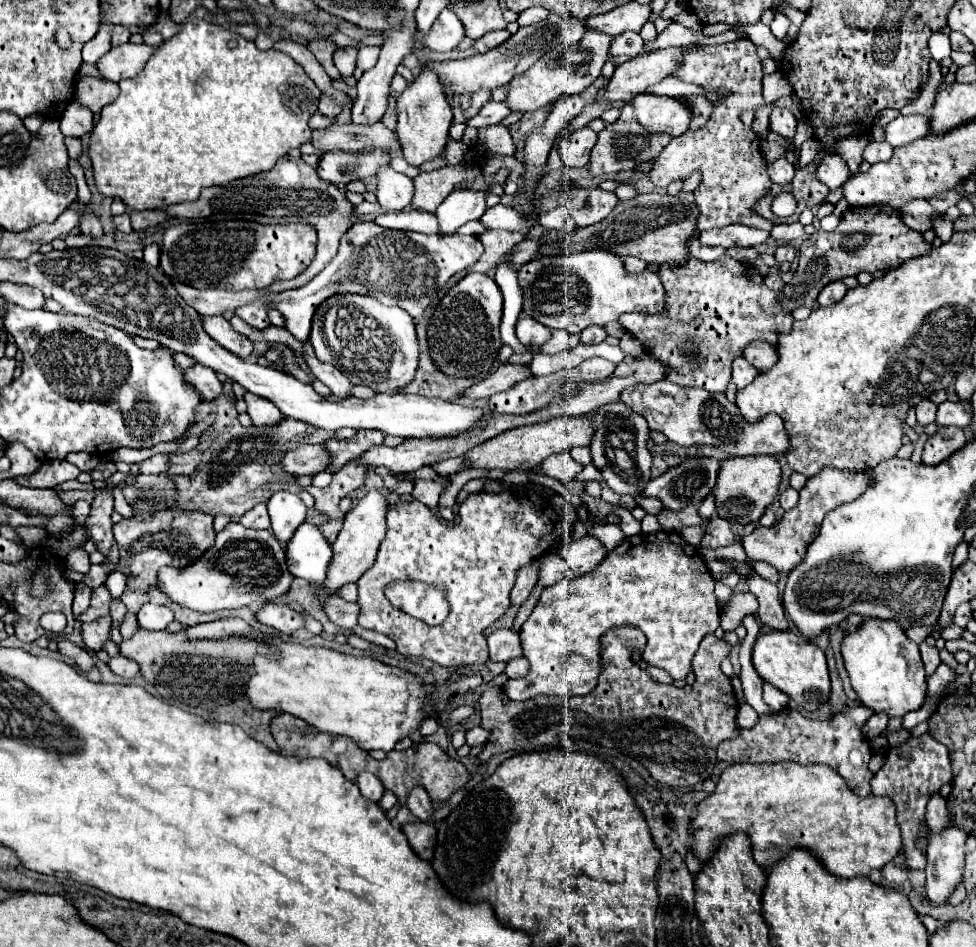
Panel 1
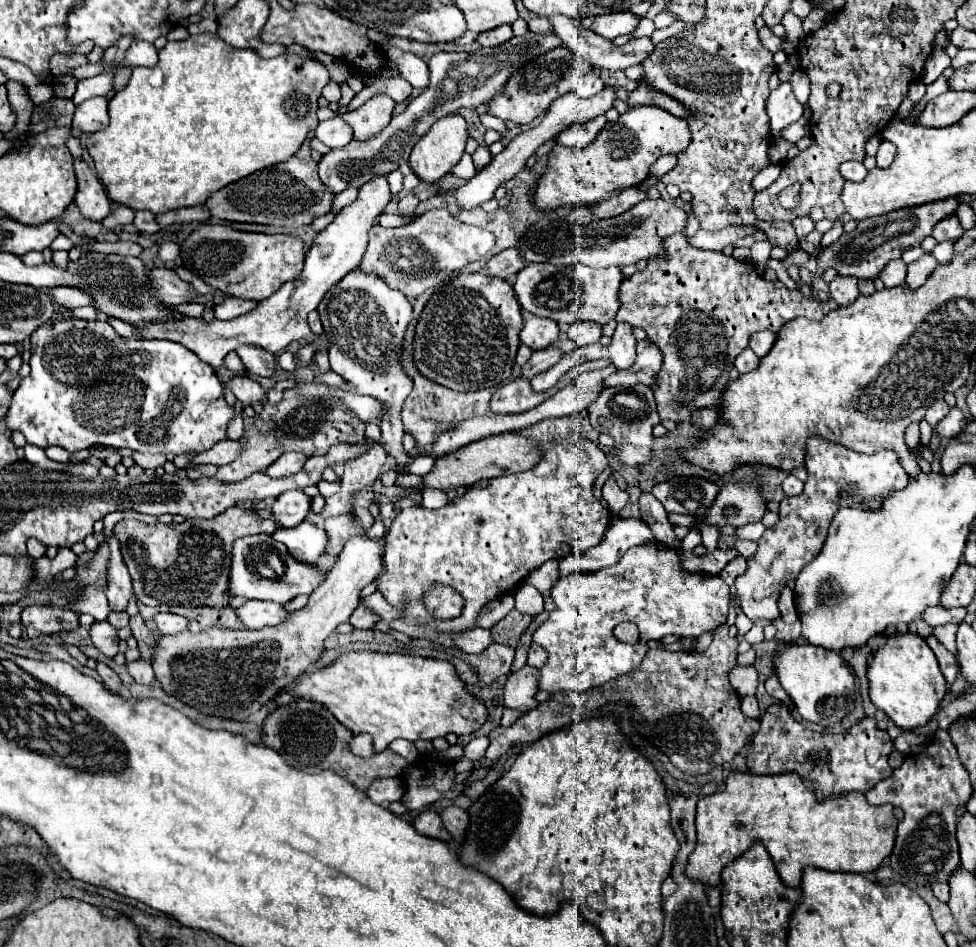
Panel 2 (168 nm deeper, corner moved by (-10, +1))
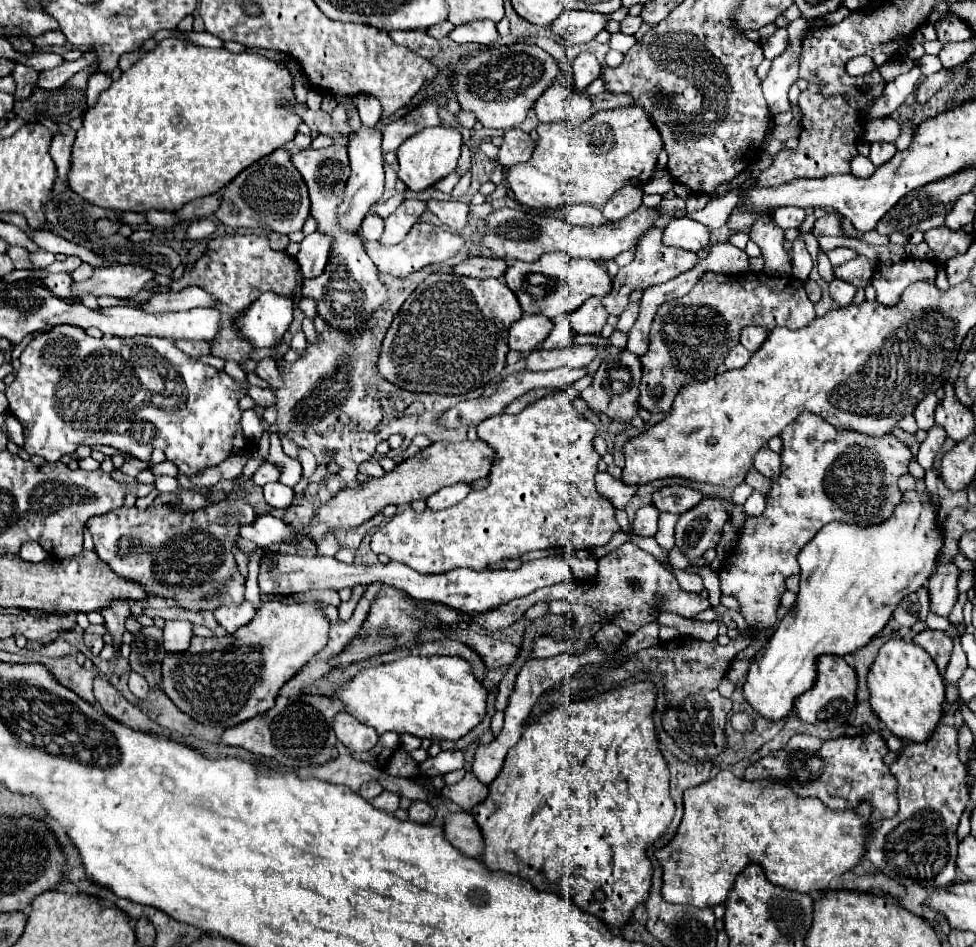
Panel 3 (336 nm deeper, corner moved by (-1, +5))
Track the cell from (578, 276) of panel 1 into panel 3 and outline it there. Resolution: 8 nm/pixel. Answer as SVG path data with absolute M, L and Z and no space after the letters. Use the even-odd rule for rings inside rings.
M545 253L533 263L513 261L503 277L507 287L517 295L525 313L535 315L539 311L549 319L561 313L573 313L589 297L603 299L611 291L611 279L605 265L589 259L571 259L565 253Z

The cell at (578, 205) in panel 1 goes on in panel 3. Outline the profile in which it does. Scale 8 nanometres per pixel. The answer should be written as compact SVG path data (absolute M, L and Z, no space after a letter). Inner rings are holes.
M627 185L621 191L617 191L613 199L609 199L609 203L603 207L603 215L609 217L611 221L619 221L641 207L641 197L643 197L643 191L639 187Z

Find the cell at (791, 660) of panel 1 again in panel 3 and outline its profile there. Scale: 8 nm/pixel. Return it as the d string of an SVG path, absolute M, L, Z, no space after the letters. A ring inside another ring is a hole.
M837 655L821 657L821 663L817 663L817 669L819 669L819 675L817 675L817 683L813 685L813 691L807 691L805 695L801 695L801 699L797 699L795 703L795 709L797 709L797 715L807 723L823 729L835 729L845 721L849 721L853 715L855 695L857 695L857 673L851 665L845 663L843 657L837 657Z

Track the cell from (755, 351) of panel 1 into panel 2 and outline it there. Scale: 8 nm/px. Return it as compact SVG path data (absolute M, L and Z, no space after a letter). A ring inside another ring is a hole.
M758 331L758 333L754 333L750 337L750 347L762 359L772 349L774 341L776 341L776 333L772 333L772 331Z

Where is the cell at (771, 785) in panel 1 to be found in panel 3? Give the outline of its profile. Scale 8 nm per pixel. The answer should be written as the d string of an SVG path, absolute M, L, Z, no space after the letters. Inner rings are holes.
M719 771L707 783L687 789L683 803L685 813L675 837L665 847L655 849L655 859L663 867L661 897L667 903L693 905L699 909L721 905L735 885L735 877L749 863L761 865L767 879L777 887L803 893L825 891L833 879L851 871L865 855L867 803L861 803L857 811L833 811L817 799L797 799L797 795L789 795L789 787L781 787L781 783L753 783L735 777L731 771Z

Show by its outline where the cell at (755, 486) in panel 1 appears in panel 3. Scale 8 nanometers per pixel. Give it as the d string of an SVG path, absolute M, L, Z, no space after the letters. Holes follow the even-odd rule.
M703 499L693 511L679 517L675 525L675 547L679 547L689 561L699 559L707 549L717 545L733 507L731 501Z

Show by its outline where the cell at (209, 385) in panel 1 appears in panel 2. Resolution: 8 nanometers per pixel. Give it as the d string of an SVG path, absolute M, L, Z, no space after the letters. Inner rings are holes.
M238 375L224 377L222 379L222 385L226 389L230 389L244 407L246 405L252 405L252 403L258 403L264 397L262 387L256 381L252 381L250 377L238 377Z

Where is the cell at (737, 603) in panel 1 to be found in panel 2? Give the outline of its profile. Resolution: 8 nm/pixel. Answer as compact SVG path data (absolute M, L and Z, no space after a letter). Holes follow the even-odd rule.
M818 437L810 439L810 443L808 443L806 469L808 469L808 481L804 483L804 493L798 497L782 499L778 523L764 531L764 535L758 541L758 551L748 561L748 571L744 575L740 575L734 583L736 591L740 595L740 607L750 621L756 621L756 619L774 621L780 617L776 601L778 601L782 589L786 587L786 581L790 577L798 577L798 573L820 553L824 539L828 535L828 525L830 525L836 509L842 503L856 503L856 507L862 507L862 509L878 509L882 499L886 499L886 495L908 485L908 475L892 451L880 451L878 455L858 455L842 445L826 443L824 439L818 439Z

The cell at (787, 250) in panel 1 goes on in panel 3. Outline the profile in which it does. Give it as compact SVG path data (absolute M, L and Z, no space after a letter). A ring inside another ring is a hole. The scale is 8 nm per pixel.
M833 211L833 213L827 213L823 215L821 219L815 221L815 227L813 227L813 235L815 237L821 237L821 235L833 235L833 237L849 237L843 233L841 229L841 223L843 223L843 215Z

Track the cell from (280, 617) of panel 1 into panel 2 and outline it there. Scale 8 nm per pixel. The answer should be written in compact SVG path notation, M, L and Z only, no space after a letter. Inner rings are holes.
M246 601L238 607L238 617L248 629L262 629L280 625L288 617L288 611L272 601Z

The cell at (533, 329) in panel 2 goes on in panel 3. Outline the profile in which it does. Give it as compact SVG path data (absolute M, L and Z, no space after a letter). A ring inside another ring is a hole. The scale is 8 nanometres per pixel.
M523 315L509 329L509 347L521 353L537 349L551 333L553 323L545 315Z

